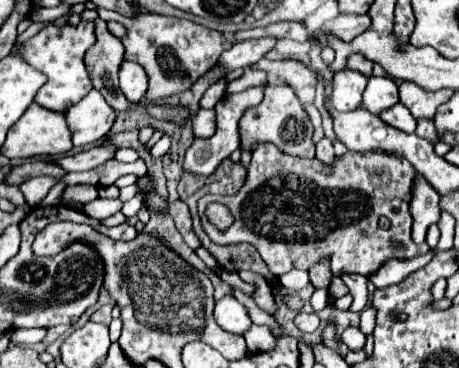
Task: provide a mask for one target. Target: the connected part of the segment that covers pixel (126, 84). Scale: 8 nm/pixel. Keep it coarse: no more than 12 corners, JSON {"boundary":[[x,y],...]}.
{"boundary":[[125,60],[119,88],[137,104],[147,92],[147,74],[137,62]]}

